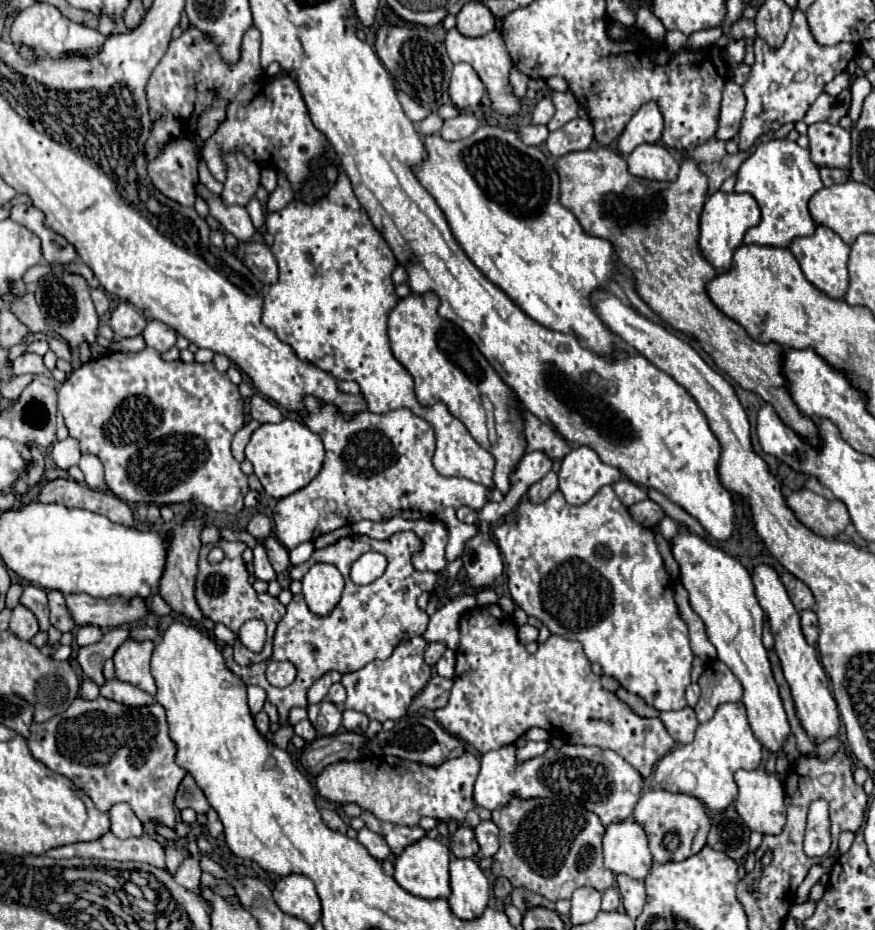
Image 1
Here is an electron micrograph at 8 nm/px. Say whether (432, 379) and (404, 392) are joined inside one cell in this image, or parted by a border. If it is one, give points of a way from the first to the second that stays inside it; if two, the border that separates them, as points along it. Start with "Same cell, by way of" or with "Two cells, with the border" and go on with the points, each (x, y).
Two cells, with the border (390, 339), (391, 351), (395, 359), (413, 376), (415, 395), (419, 403), (425, 407), (430, 407), (435, 403), (442, 402), (464, 424)

